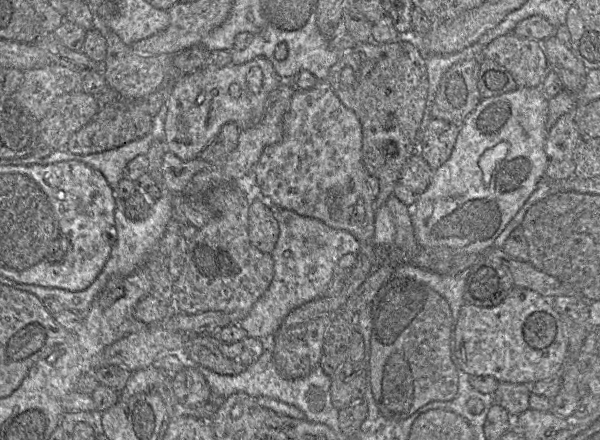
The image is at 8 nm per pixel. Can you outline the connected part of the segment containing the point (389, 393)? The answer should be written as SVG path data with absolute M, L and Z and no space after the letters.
M393 276L371 307L371 387L381 414L403 420L429 402L452 400L458 375L450 356L452 314L446 300L426 285Z

